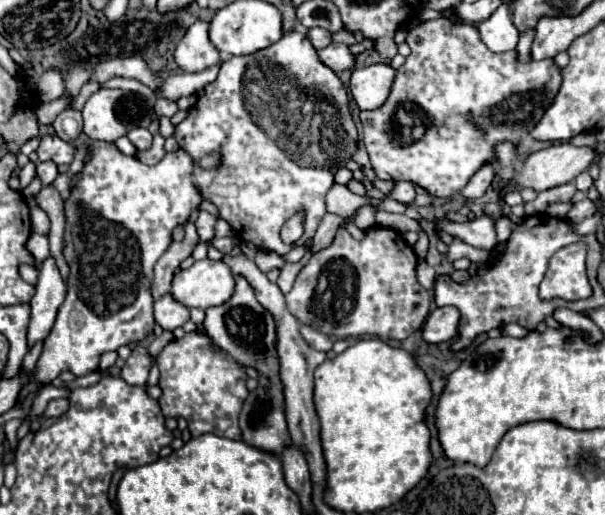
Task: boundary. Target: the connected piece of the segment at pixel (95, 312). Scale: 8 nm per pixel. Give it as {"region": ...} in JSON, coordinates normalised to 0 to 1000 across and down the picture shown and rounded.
{"region":[[[154,276],[150,287],[154,307],[147,318],[140,318],[134,350],[117,369],[117,381],[107,392],[111,478],[104,485],[104,497],[117,520],[111,579],[98,598],[91,633],[74,656],[68,695],[61,699],[58,715],[64,718],[64,742],[45,746],[35,773],[51,757],[94,734],[104,718],[117,718],[124,730],[144,730],[150,722],[160,722],[170,683],[193,680],[197,672],[207,672],[213,664],[230,664],[253,641],[253,579],[246,567],[253,517],[286,470],[283,454],[289,439],[309,431],[316,408],[326,404],[332,392],[332,377],[316,353],[319,315],[302,291],[283,295],[266,315],[243,322],[223,303],[200,299],[180,276]]]}

